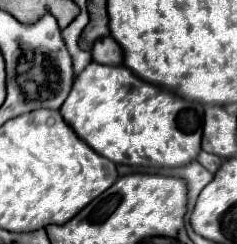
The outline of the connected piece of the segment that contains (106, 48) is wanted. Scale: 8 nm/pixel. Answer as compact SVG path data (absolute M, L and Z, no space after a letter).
M111 36L97 40L93 44L91 54L93 54L93 62L97 62L97 64L111 64L111 66L123 64L123 50Z

